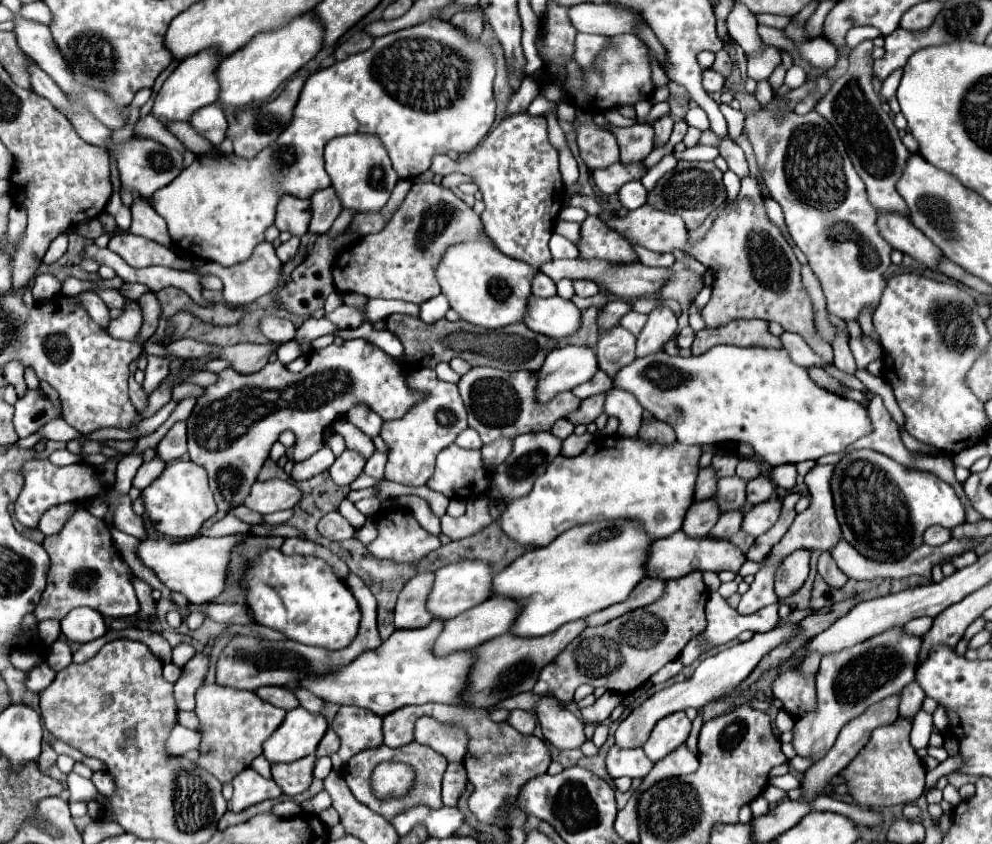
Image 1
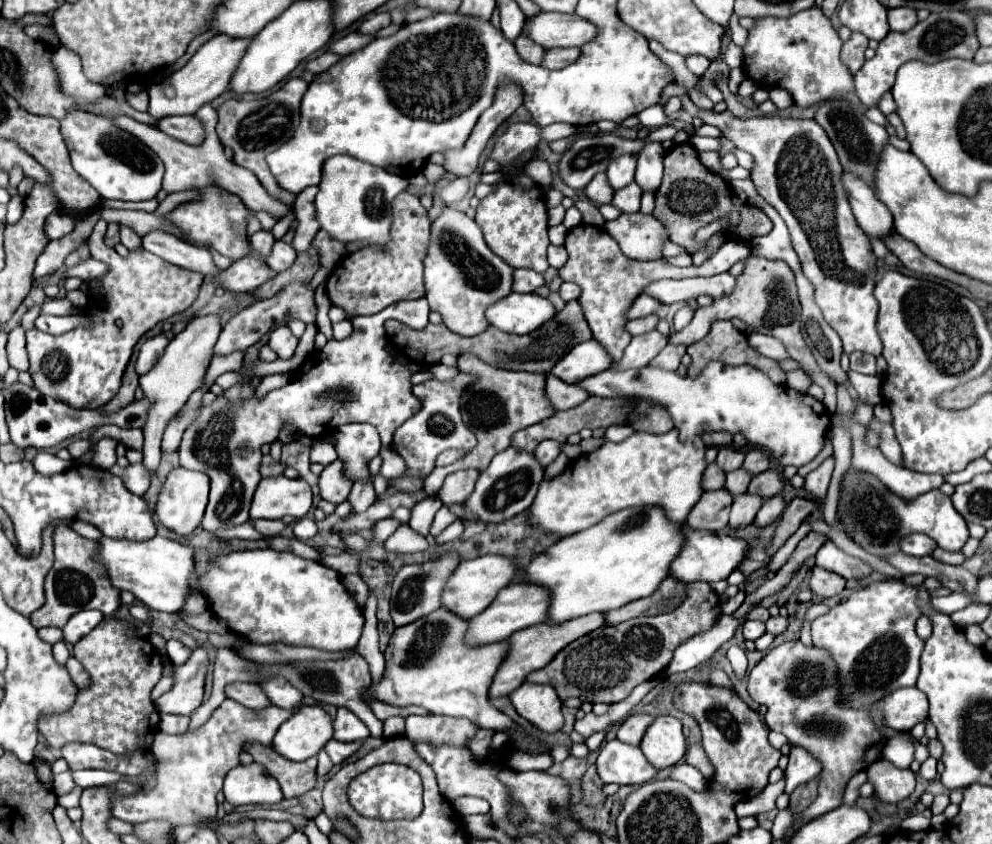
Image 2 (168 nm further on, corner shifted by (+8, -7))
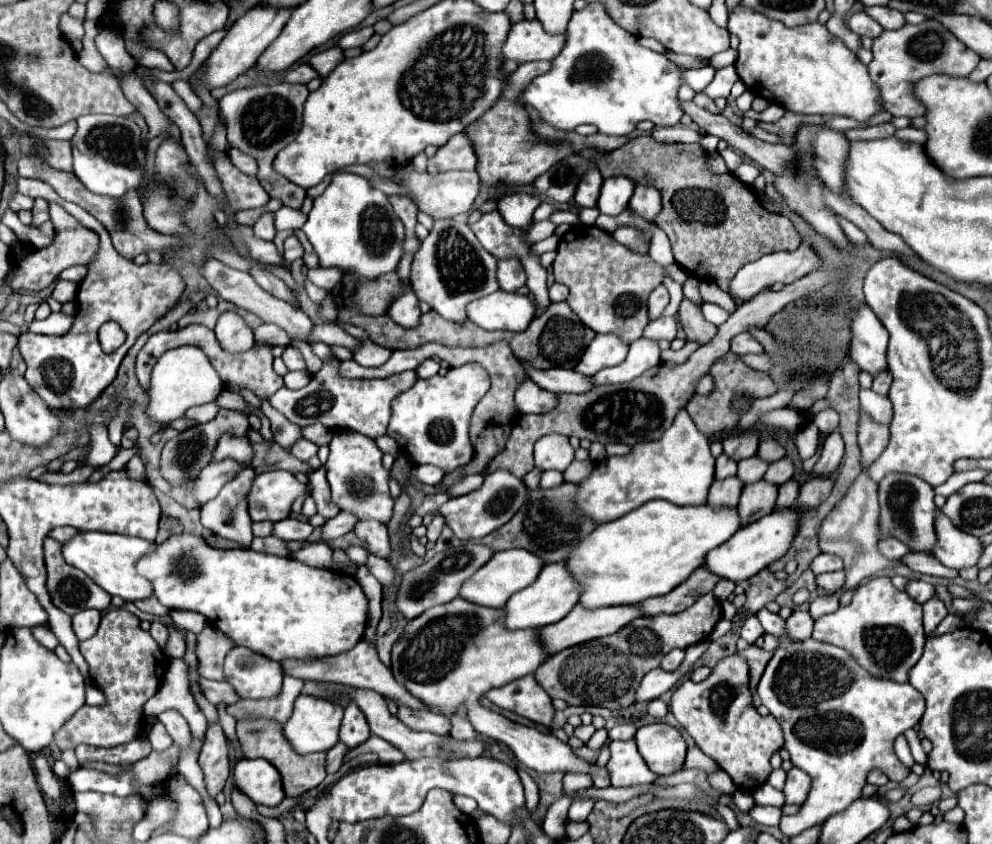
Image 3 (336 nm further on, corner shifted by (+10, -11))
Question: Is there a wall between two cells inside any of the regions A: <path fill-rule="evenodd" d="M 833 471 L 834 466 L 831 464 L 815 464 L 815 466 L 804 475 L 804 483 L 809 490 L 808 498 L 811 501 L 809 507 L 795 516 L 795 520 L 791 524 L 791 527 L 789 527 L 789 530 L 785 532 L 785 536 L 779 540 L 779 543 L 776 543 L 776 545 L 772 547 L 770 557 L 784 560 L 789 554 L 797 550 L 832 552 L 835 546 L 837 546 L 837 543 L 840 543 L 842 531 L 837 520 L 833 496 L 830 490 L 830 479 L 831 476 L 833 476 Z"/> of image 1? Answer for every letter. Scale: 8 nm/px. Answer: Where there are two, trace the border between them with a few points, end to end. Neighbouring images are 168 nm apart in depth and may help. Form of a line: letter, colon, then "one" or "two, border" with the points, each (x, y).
A: one

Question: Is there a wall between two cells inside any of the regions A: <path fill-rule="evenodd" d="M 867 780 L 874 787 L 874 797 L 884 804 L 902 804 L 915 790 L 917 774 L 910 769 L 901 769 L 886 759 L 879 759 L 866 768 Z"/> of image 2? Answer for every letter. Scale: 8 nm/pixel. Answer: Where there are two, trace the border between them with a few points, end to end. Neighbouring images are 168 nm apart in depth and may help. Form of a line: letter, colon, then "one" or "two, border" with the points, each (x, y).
A: one

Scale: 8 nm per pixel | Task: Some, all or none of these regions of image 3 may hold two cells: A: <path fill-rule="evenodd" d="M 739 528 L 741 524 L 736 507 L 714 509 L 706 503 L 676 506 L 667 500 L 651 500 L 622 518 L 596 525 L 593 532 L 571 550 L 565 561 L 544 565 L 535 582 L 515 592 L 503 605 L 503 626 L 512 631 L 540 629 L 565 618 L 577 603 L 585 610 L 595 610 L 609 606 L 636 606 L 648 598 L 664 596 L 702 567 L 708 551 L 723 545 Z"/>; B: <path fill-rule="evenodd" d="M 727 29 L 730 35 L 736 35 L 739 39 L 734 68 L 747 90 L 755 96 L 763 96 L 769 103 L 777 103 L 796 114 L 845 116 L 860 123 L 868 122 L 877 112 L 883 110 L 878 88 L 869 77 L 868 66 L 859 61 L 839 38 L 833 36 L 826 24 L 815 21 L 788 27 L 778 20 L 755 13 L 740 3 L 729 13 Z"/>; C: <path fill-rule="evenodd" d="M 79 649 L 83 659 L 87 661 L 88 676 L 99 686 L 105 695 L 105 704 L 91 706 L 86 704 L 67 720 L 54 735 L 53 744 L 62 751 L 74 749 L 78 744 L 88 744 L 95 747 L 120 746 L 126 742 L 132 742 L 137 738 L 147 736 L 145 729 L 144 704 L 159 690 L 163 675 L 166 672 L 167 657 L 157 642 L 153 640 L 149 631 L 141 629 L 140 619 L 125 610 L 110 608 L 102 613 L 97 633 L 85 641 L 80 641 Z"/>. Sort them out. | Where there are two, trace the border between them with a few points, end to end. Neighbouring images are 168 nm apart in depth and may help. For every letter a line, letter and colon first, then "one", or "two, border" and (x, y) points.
A: two, border (565, 561), (566, 569), (578, 587), (578, 602)
B: one
C: one

